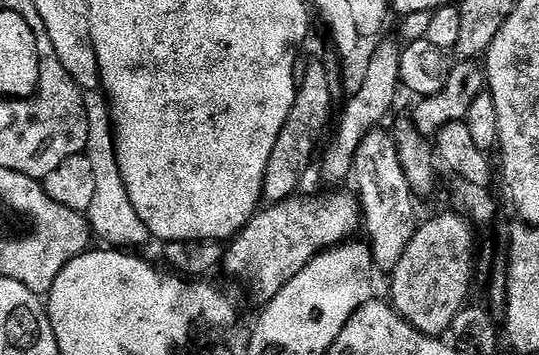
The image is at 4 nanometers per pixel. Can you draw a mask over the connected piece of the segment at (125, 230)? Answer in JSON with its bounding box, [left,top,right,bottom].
[85,91,151,249]

